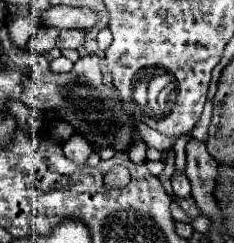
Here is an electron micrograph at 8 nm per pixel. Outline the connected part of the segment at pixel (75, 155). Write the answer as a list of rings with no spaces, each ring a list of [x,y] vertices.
[[[72,135],[64,145],[62,145],[64,155],[74,161],[74,163],[86,163],[86,159],[90,157],[90,145],[86,143],[86,139],[82,139],[80,135]]]

